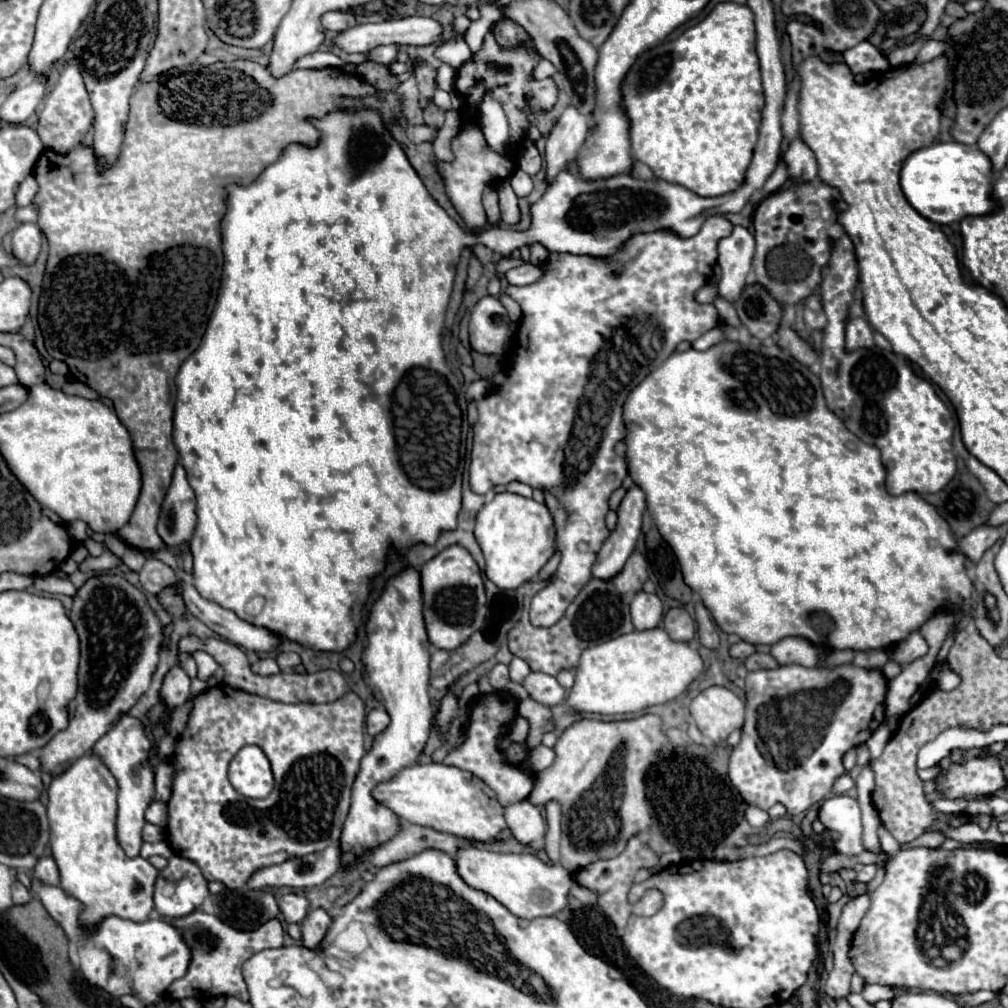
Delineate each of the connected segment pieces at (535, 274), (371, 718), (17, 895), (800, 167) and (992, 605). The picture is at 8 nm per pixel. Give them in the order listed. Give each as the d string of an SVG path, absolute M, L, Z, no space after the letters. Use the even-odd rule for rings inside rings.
M523 264L517 269L513 269L513 273L507 273L507 281L511 285L530 285L535 283L537 279L541 279L545 275L545 269L541 265Z
M373 709L369 715L367 715L367 733L369 735L379 735L385 727L389 725L389 715L385 709Z
M15 881L13 883L13 901L15 901L15 905L25 905L25 903L29 903L33 897L31 897L31 891L23 885L23 883L19 883L19 881Z
M797 137L789 143L787 151L783 153L783 159L789 165L791 177L795 177L799 181L817 179L817 159L813 157L813 151L809 149L809 145L805 145L805 141L801 141L801 137Z
M985 593L983 595L983 605L985 605L985 611L987 611L989 621L997 623L997 617L999 617L999 613L997 613L997 599L991 593Z

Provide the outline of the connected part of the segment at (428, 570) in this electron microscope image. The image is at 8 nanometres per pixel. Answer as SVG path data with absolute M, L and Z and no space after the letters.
M451 545L423 565L421 591L427 635L437 649L457 649L485 623L487 599L481 569L465 547Z

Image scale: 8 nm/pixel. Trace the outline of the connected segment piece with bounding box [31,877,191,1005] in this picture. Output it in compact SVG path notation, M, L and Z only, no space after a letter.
M31 877L31 889L45 905L47 913L63 927L67 939L75 943L79 955L79 967L89 983L101 987L111 995L133 993L143 999L145 1005L157 1003L165 989L179 977L185 975L189 967L189 947L177 935L167 921L147 919L143 923L125 921L119 917L103 917L97 925L83 925L79 915L83 913L81 901L69 897L61 887L45 885Z

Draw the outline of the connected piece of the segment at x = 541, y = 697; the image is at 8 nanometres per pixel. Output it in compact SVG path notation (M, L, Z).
M529 673L523 687L535 701L543 705L557 705L567 697L567 691L557 683L557 679L545 673Z

